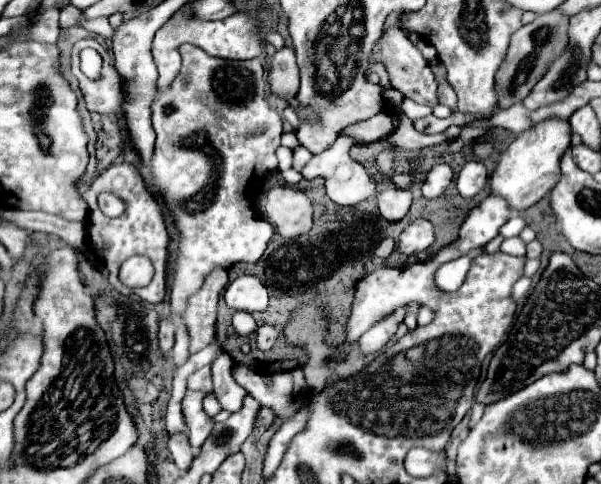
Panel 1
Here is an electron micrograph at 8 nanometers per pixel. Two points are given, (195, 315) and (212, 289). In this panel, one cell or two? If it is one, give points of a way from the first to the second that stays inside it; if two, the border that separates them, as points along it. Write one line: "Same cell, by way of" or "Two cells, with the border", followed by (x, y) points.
Same cell, by way of (194, 313)

